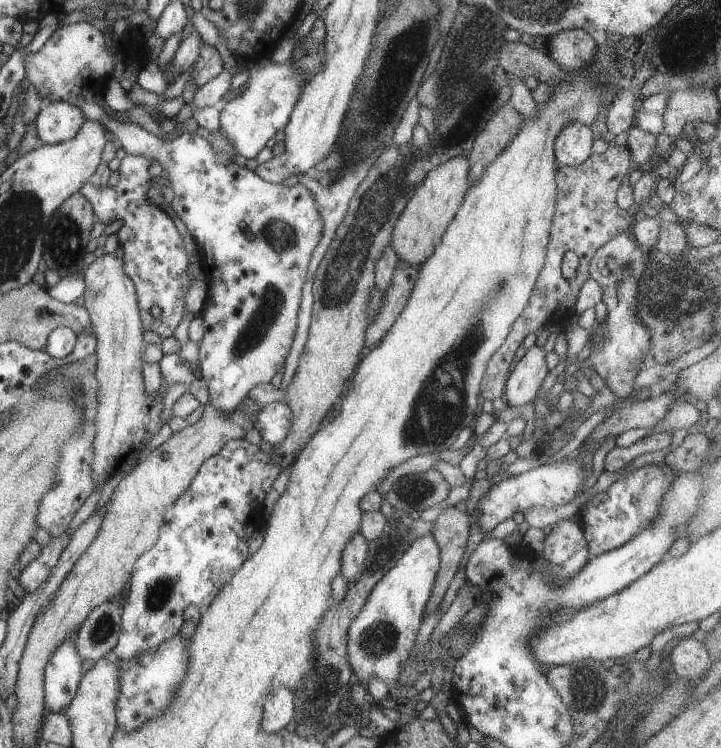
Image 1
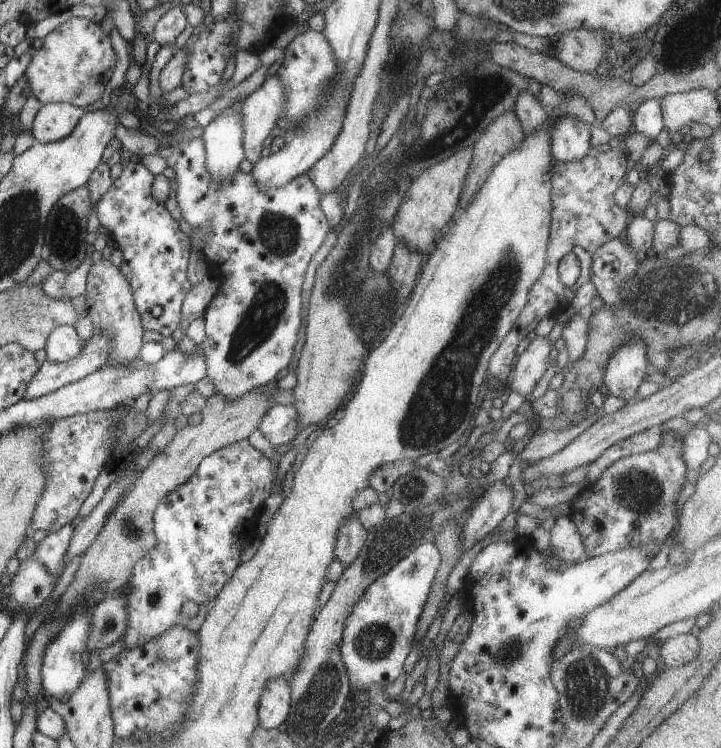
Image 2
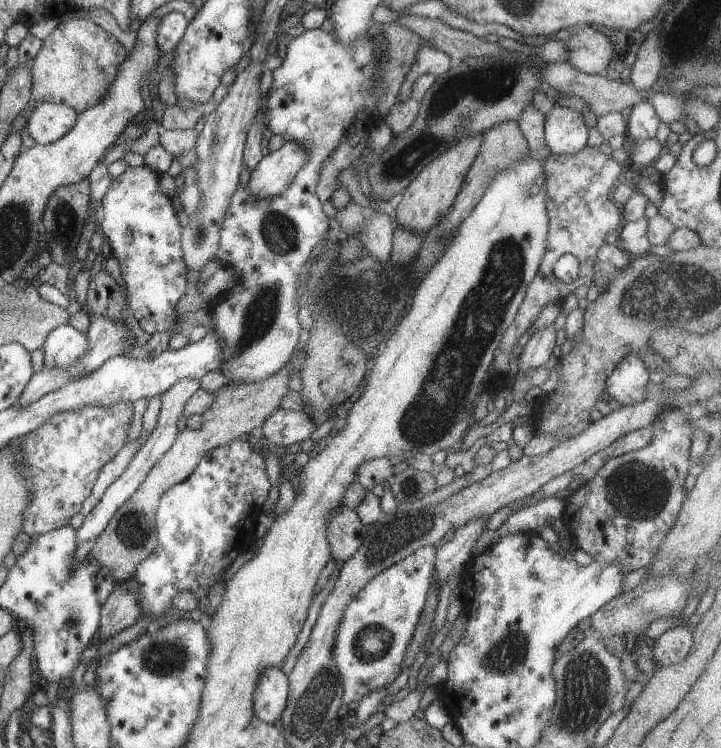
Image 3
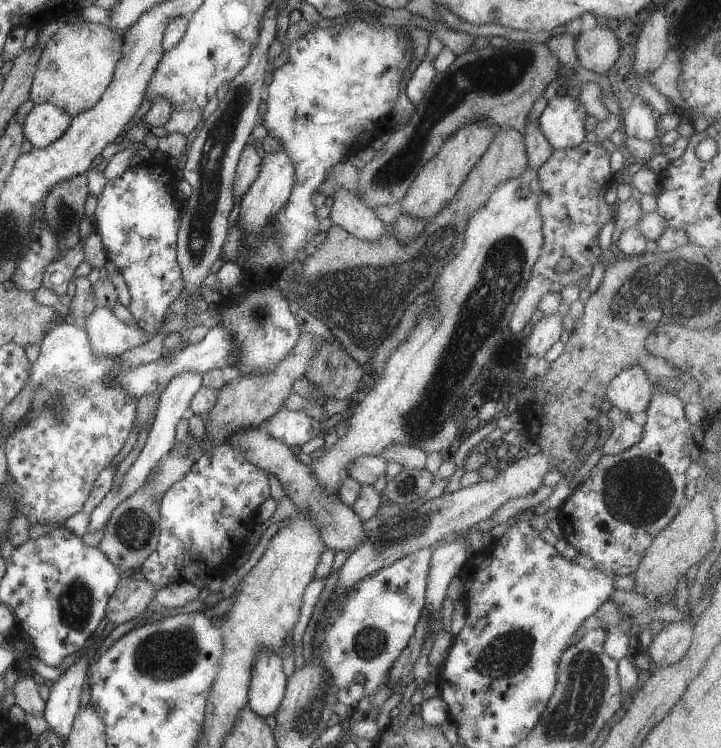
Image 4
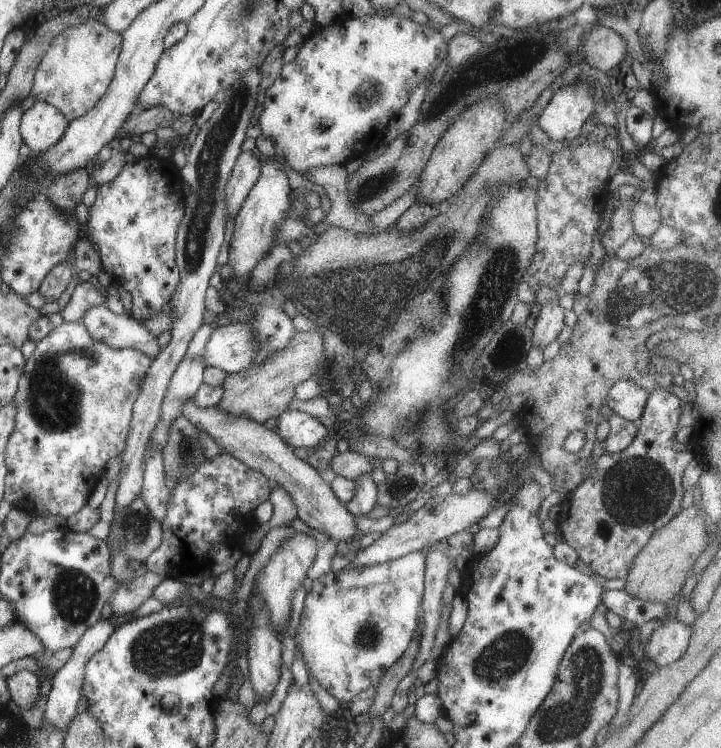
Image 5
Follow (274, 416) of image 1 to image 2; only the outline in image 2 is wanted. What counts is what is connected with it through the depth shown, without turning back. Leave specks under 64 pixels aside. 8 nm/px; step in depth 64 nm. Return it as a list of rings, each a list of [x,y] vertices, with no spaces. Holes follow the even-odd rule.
[[[275,402],[261,416],[258,430],[271,446],[281,446],[297,438],[305,426],[299,426],[297,412],[291,405],[280,405]]]

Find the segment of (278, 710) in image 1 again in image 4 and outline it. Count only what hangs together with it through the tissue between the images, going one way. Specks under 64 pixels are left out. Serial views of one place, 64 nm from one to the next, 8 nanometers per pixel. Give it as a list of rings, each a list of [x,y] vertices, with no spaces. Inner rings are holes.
[[[263,648],[251,666],[247,706],[261,719],[273,715],[283,698],[286,683],[281,659],[280,654]]]

